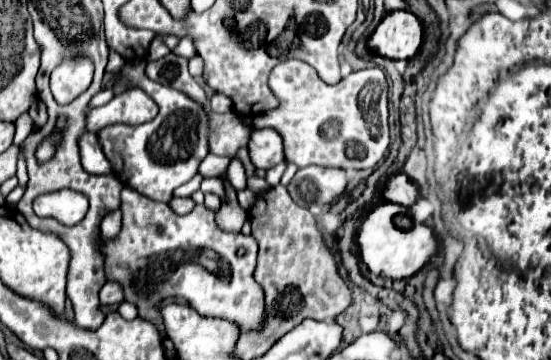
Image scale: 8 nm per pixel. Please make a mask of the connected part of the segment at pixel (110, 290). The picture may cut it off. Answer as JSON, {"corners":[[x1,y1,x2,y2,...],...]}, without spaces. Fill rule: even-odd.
{"corners":[[109,281,109,283,105,283,103,289,101,289,101,293,99,293,99,299,101,299,103,305,117,305,117,303,125,301,121,283,117,283,117,281]]}

